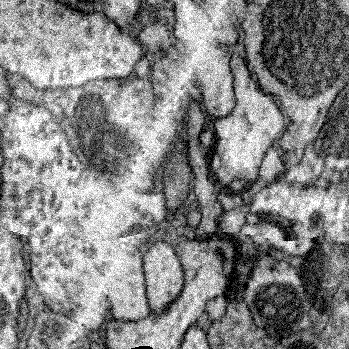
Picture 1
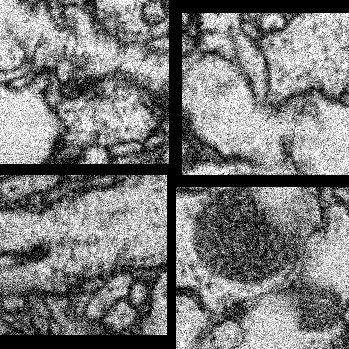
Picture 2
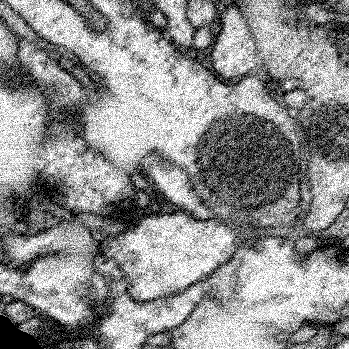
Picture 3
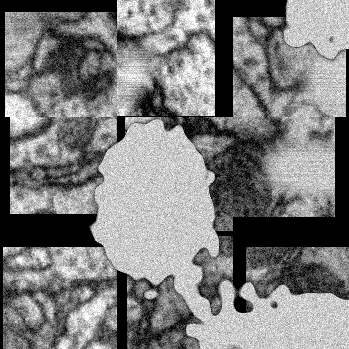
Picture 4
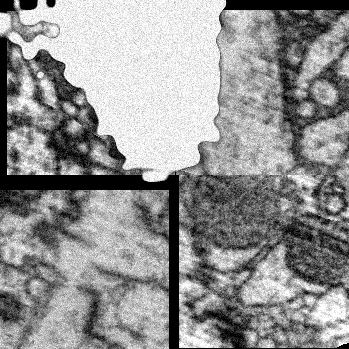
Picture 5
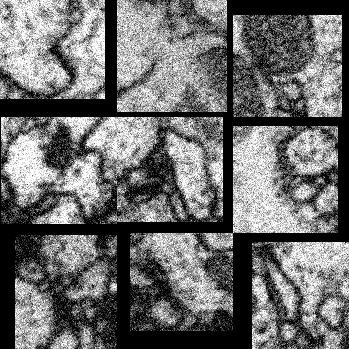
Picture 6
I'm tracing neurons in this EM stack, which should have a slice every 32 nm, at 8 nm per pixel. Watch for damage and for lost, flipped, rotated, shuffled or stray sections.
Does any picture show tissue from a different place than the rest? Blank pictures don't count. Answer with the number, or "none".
1

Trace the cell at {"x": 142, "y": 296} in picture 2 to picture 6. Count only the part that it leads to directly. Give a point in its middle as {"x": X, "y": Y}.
{"x": 308, "y": 189}

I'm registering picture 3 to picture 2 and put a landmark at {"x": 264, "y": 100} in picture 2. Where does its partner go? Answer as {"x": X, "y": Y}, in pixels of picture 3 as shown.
{"x": 201, "y": 288}

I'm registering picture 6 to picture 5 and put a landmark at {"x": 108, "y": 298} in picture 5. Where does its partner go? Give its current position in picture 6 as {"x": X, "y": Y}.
{"x": 90, "y": 69}

